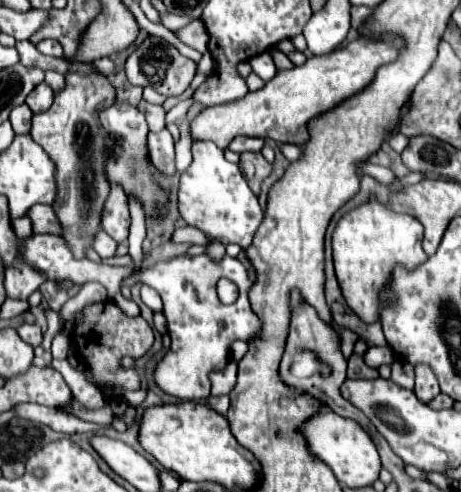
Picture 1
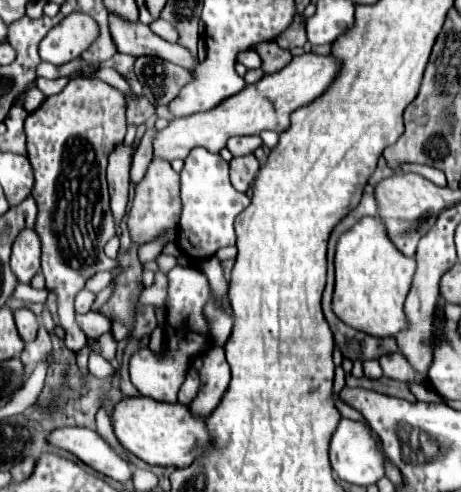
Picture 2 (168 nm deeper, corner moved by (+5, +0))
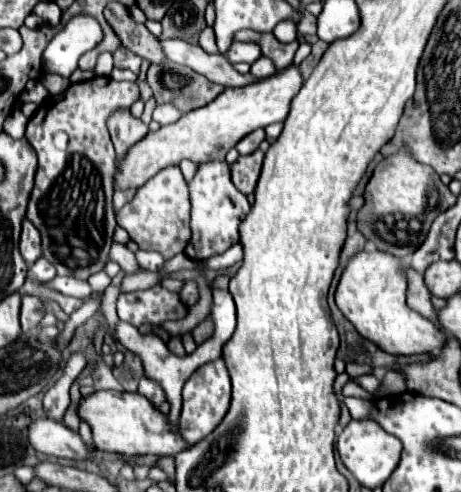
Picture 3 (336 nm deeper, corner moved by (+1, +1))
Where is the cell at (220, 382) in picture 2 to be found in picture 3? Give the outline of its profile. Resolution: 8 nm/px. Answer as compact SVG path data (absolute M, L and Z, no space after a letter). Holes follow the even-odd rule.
M222 358L212 360L204 366L200 366L190 380L184 384L182 390L182 414L180 414L180 434L188 438L190 444L196 444L196 440L208 436L224 418L228 406L230 406L230 374Z

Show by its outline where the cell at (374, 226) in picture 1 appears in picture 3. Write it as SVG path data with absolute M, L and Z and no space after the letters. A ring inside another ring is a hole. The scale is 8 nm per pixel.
M358 250L346 264L340 284L336 288L336 306L356 326L360 336L376 342L390 354L422 354L434 352L444 342L444 334L434 328L426 318L412 310L406 302L408 264L388 252Z

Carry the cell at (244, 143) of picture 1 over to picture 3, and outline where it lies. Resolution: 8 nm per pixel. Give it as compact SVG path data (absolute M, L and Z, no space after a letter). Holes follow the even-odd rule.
M260 128L260 130L254 130L252 134L248 134L248 136L244 136L238 144L236 144L236 150L242 154L242 156L246 156L246 154L252 154L256 148L258 148L258 144L262 142L266 138L266 134L264 134L264 130Z

